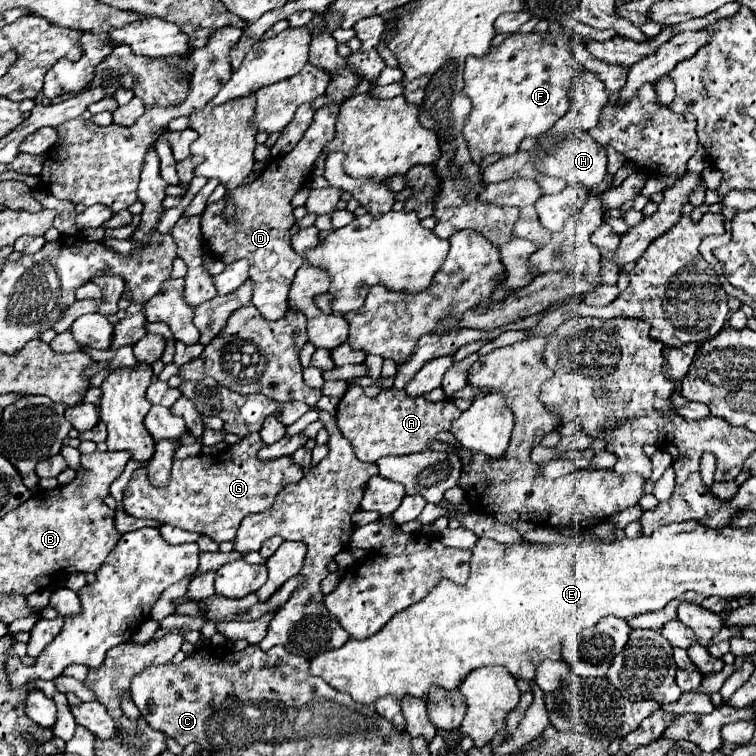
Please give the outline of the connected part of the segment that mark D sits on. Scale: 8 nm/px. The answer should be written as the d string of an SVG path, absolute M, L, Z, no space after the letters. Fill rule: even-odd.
M325 105L315 113L315 119L311 127L305 131L305 135L299 141L299 145L289 151L287 155L273 157L263 173L253 181L237 187L233 191L233 203L239 211L237 215L237 227L229 227L229 223L223 221L223 201L209 205L201 217L201 229L205 237L205 245L215 253L217 259L231 263L237 259L249 259L249 279L253 279L253 299L251 303L259 309L259 313L269 319L277 321L287 311L287 293L293 283L295 271L303 265L303 259L293 251L289 241L289 229L295 225L291 197L311 179L311 169L323 147L333 141L335 137L335 117L339 107L337 105Z

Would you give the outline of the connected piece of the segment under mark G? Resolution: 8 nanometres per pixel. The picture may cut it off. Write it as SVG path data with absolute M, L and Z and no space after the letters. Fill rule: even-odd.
M253 433L217 455L201 453L195 457L175 459L171 479L165 487L153 487L147 477L147 467L139 467L123 495L125 511L131 517L145 517L157 521L159 525L169 523L185 531L207 535L215 543L235 541L237 529L247 515L273 507L277 493L305 475L305 471L301 471L291 457L259 461L257 447L263 447L263 443L259 433Z

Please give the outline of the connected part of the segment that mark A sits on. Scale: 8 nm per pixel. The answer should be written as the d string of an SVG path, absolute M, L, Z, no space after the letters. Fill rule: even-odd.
M348 385L347 393L341 397L337 407L337 425L349 439L353 453L361 461L377 463L387 455L409 455L429 451L431 443L437 441L441 431L451 431L453 419L461 411L451 399L431 403L427 399L409 399L405 391L385 389L377 397L367 397L359 385Z

